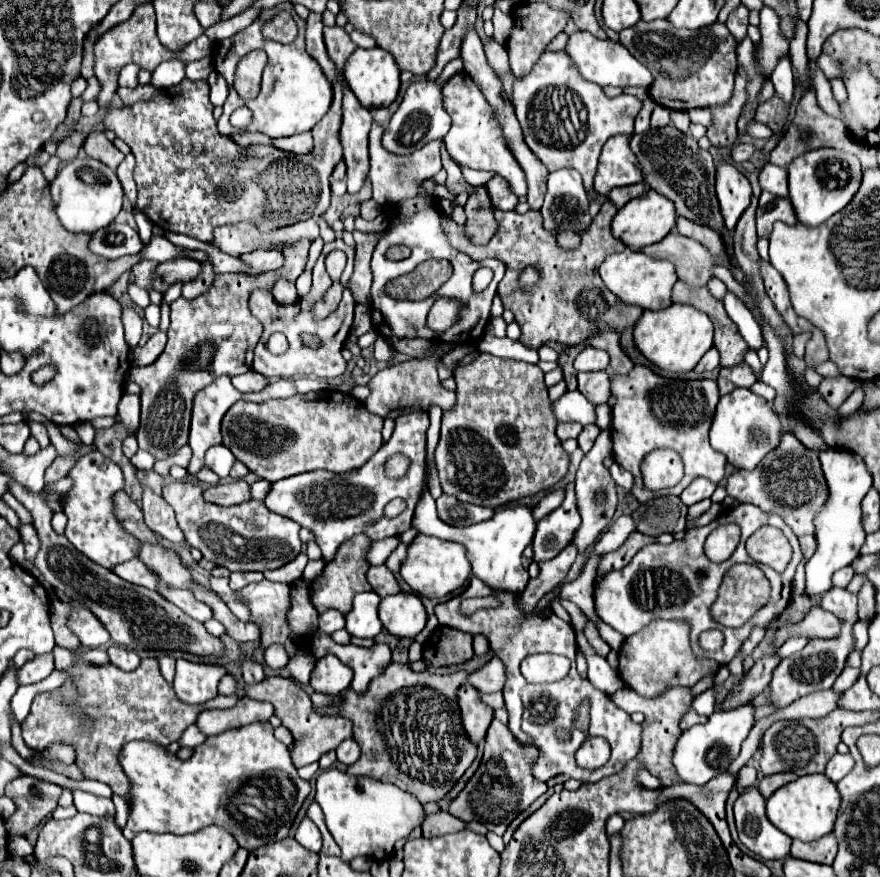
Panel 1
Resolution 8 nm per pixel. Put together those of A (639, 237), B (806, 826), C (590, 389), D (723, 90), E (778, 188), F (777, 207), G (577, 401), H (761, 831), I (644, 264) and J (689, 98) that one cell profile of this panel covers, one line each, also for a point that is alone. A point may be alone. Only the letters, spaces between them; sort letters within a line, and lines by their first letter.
A
B
C
D J
E
F
G
H
I

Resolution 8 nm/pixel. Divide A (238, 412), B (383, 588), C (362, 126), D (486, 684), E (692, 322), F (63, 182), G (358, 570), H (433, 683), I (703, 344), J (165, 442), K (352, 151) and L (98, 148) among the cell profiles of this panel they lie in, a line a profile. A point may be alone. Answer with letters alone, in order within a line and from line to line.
A
B
C K
D
E I
F
G
H
J
L

